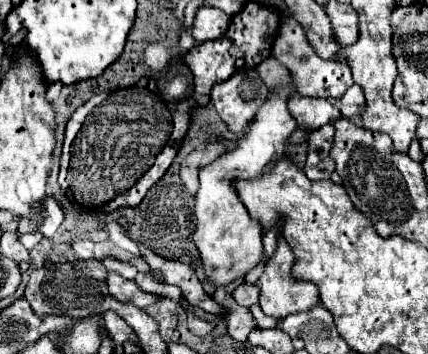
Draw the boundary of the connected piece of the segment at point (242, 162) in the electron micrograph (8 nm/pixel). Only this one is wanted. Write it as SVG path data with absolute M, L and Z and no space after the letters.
M289 81L287 85L277 85L257 111L255 119L245 129L245 135L235 141L235 147L211 161L209 165L205 165L199 173L201 185L195 197L197 229L193 241L201 253L205 275L215 285L225 285L237 277L245 277L245 273L253 269L261 259L263 227L257 219L249 215L233 183L235 179L261 177L269 173L279 163L279 159L283 159L285 141L297 129L297 121L287 109L287 101L295 91L297 87L293 81Z

